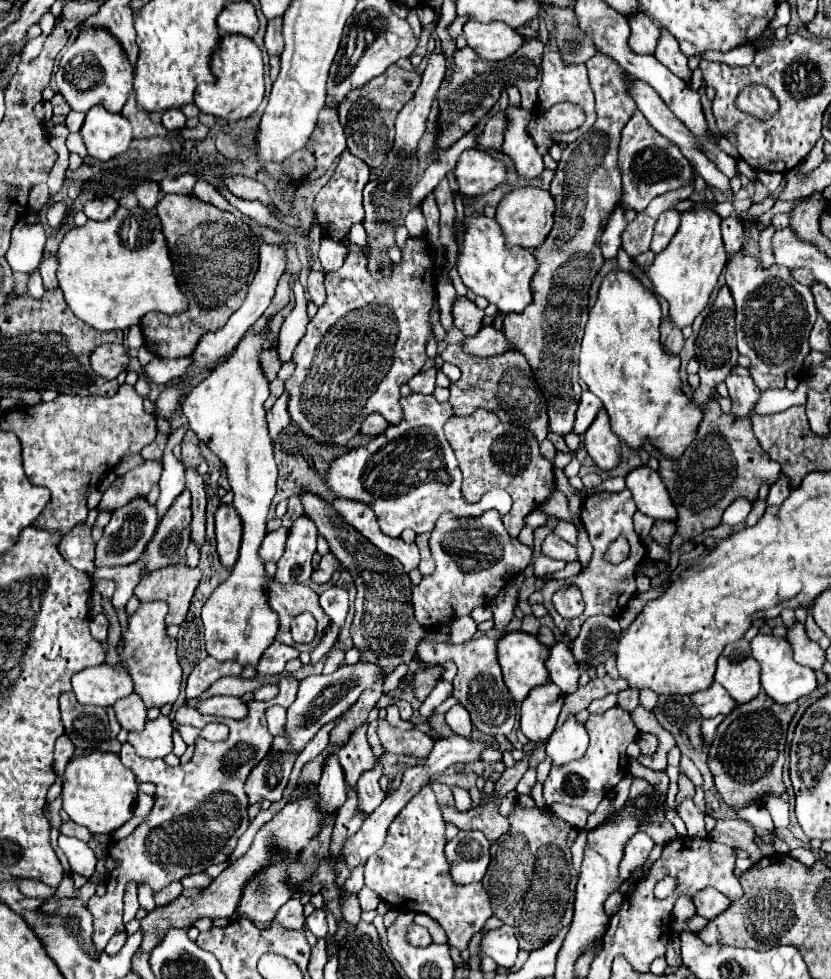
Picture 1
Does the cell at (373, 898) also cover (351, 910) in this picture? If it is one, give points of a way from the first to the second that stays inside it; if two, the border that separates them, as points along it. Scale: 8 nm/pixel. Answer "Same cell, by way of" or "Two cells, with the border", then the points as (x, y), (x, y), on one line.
Two cells, with the border (357, 895), (361, 907), (361, 912)

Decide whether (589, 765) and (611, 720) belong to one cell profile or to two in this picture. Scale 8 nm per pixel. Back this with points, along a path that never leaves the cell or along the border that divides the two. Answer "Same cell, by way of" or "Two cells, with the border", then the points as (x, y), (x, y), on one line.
Same cell, by way of (607, 754), (602, 744)

